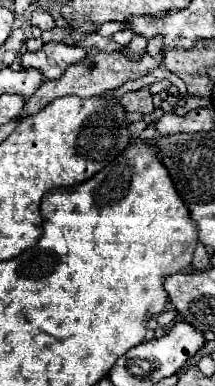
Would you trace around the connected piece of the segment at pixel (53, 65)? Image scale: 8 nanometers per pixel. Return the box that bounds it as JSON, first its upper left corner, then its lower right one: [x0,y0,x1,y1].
[22,42,86,80]

